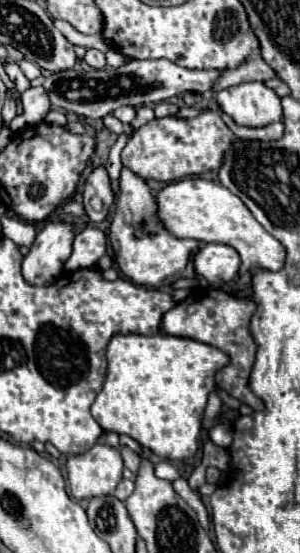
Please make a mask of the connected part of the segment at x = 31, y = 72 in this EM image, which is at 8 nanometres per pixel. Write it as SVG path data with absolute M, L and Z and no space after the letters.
M23 59L19 63L19 66L20 66L21 70L23 71L23 73L25 74L25 76L30 81L38 78L41 75L41 69L39 68L39 66L37 66L37 64L35 64L34 62L31 62L27 59Z

